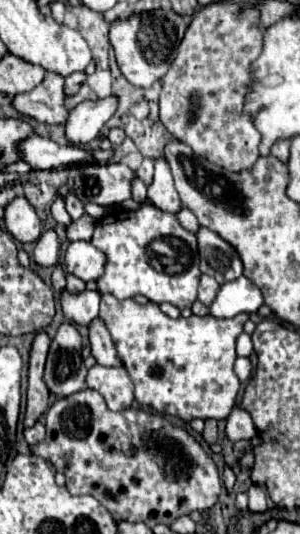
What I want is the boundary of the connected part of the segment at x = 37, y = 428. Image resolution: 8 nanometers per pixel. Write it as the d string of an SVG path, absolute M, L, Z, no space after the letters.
M35 422L35 426L31 426L31 428L25 430L25 440L27 440L29 444L37 444L37 442L41 442L43 438L45 438L45 426L43 426L41 422Z

